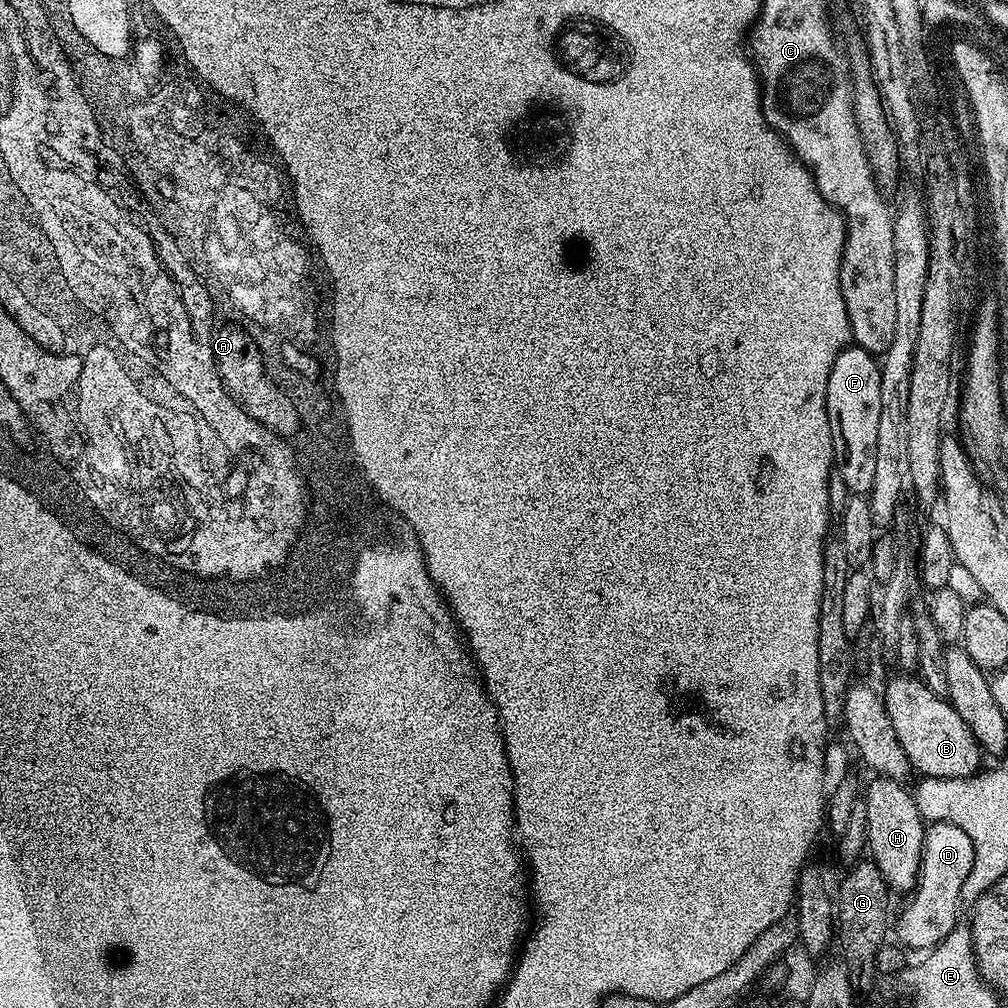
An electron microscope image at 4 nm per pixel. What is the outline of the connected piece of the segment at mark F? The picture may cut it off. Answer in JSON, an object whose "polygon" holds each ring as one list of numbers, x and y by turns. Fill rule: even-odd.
{"polygon":[[849,346,837,353,826,382,826,414,830,422,834,472,842,476,852,494,868,494,874,483,875,446,882,407,880,367,873,353]]}

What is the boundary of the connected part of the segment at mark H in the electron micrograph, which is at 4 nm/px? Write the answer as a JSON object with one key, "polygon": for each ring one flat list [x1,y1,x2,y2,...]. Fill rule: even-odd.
{"polygon":[[876,776,869,782,868,788,862,792,862,810,866,814,868,823,868,838,866,852,873,864,878,866,884,881,888,883,889,889,905,894,911,893,916,887,919,878,920,859,923,857,924,833,926,821,920,815,916,805,916,797,911,791,904,789,905,785,898,780,892,780,889,776]]}

